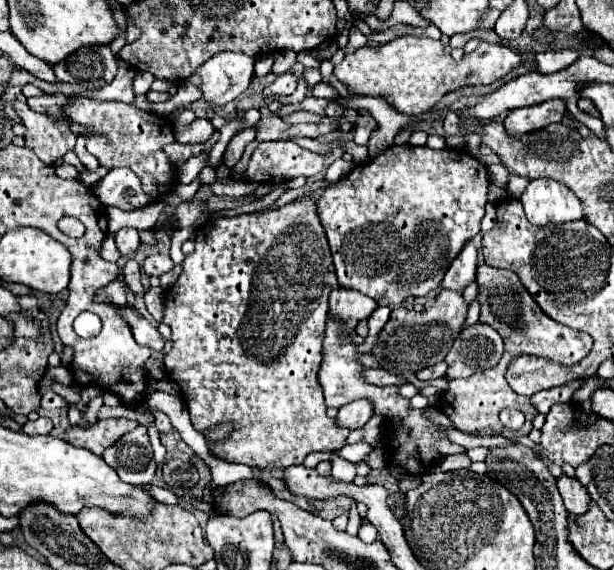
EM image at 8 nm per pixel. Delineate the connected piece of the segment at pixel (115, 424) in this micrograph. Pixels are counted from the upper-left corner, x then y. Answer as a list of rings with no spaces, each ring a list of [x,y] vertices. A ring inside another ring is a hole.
[[[102,419],[96,421],[90,427],[70,427],[64,431],[62,439],[72,443],[74,447],[86,447],[90,449],[94,455],[102,455],[104,449],[108,449],[112,443],[116,443],[124,433],[132,431],[138,425],[138,421],[130,421],[130,419]]]

